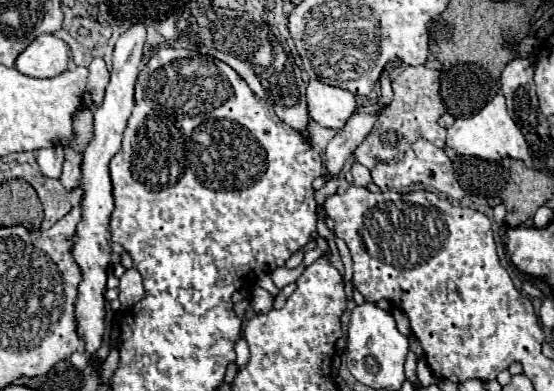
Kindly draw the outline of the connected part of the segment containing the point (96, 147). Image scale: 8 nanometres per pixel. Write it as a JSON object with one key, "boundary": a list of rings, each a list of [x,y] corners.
{"boundary":[[[134,24],[114,48],[114,64],[110,74],[110,84],[106,86],[106,96],[102,100],[102,106],[94,110],[94,136],[90,144],[84,150],[82,158],[82,180],[80,188],[84,190],[82,196],[82,218],[76,226],[76,232],[72,236],[72,256],[82,272],[82,280],[78,284],[78,298],[76,298],[76,332],[84,342],[86,352],[92,356],[94,370],[100,372],[102,360],[96,360],[96,352],[102,346],[102,334],[104,334],[104,318],[106,318],[106,280],[110,274],[112,264],[112,248],[110,248],[110,216],[114,210],[114,196],[112,196],[112,180],[108,164],[112,156],[118,152],[122,142],[122,132],[126,128],[126,122],[130,118],[132,106],[134,106],[134,82],[138,76],[138,66],[142,62],[142,46],[146,40],[146,30],[142,24]]]}

